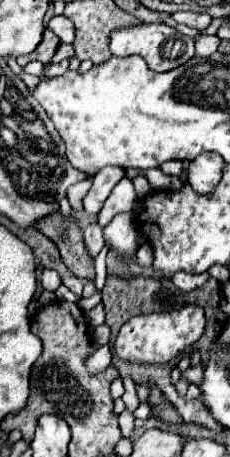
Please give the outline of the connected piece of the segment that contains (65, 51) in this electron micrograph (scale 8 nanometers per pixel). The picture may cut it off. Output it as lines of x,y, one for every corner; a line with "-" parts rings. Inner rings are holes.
60,43
60,47
56,49
56,55
52,57
52,63
48,63
48,67
44,67
44,71
42,71
42,75
54,65
54,63
60,63
62,59
66,59
66,57
74,57
74,49
72,49
72,45
64,45
64,43

